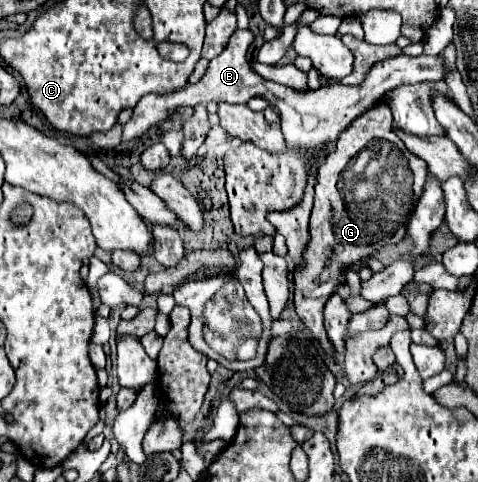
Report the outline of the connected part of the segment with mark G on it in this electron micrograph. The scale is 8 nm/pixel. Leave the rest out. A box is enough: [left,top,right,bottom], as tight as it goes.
[294,100,428,356]

